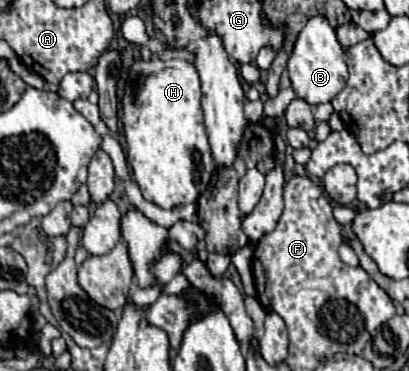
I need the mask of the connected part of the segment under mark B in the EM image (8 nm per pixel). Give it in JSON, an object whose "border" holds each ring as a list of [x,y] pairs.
{"border":[[[315,16],[311,18],[305,28],[301,30],[293,54],[287,62],[291,86],[299,98],[303,98],[307,104],[317,106],[323,102],[331,102],[339,90],[343,90],[347,82],[347,64],[343,60],[343,48],[335,38],[335,30],[329,26],[327,18]]]}

